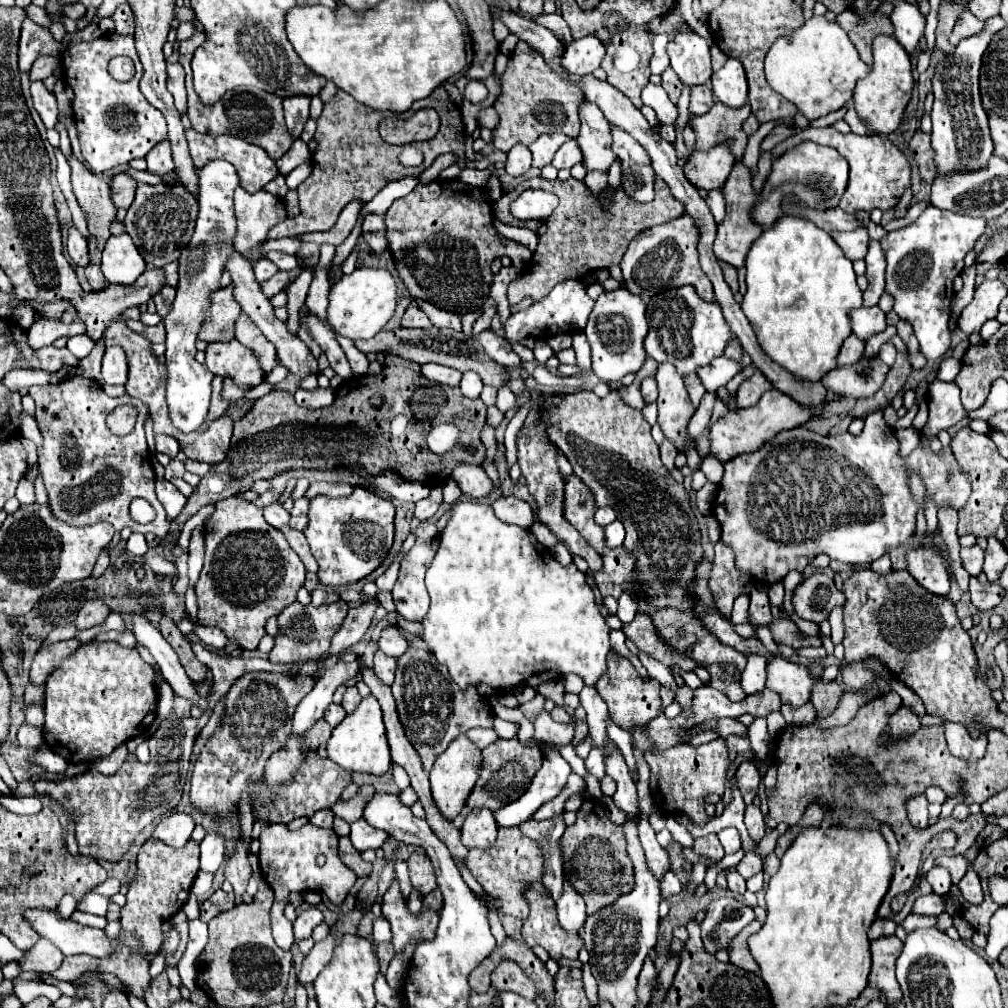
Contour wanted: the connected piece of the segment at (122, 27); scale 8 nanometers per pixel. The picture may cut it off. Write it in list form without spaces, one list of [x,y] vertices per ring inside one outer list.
[[[128,3],[121,4],[111,15],[115,23],[115,31],[122,35],[134,35],[135,23],[133,12]]]

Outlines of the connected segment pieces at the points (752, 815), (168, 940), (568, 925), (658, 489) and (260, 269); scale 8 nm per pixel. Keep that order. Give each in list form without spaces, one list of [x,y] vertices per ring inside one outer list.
[[[747,805],[745,810],[745,825],[751,839],[755,843],[759,843],[765,835],[765,823],[763,823],[763,814],[759,807],[755,805]]]
[[[173,929],[171,933],[165,935],[165,941],[163,941],[163,945],[161,945],[161,951],[165,953],[165,957],[171,957],[171,955],[175,953],[177,945],[179,945],[179,935],[177,935],[177,931]]]
[[[567,877],[563,879],[563,893],[561,893],[561,899],[557,901],[557,913],[559,913],[561,927],[565,927],[567,931],[575,931],[575,933],[581,931],[587,919],[585,901]]]
[[[577,391],[565,397],[559,395],[545,395],[543,401],[543,417],[549,419],[547,435],[549,439],[565,453],[569,459],[573,473],[593,491],[597,499],[597,507],[613,507],[617,509],[617,517],[623,519],[627,537],[625,537],[625,549],[633,551],[637,557],[637,577],[641,579],[641,589],[649,595],[649,599],[641,597],[639,599],[639,611],[653,615],[657,631],[661,631],[675,647],[697,659],[701,665],[709,663],[733,663],[737,665],[739,671],[745,669],[745,659],[735,659],[735,649],[719,643],[719,639],[709,633],[699,619],[693,617],[693,607],[685,599],[687,585],[693,581],[693,571],[703,557],[703,547],[701,547],[701,535],[699,535],[699,525],[697,519],[693,517],[691,503],[689,503],[689,493],[683,489],[681,483],[673,481],[667,469],[661,465],[659,459],[659,447],[651,437],[651,425],[643,419],[641,411],[629,407],[623,403],[617,391],[611,391],[605,397],[597,397],[591,391]]]
[[[265,258],[259,260],[253,267],[254,275],[258,283],[270,279],[278,270],[274,263]]]

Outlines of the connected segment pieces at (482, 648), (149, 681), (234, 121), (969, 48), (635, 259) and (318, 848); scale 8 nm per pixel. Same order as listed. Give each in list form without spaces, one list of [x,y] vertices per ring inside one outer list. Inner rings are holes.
[[[465,501],[453,505],[453,517],[441,531],[441,545],[427,569],[425,583],[431,595],[431,607],[421,621],[421,639],[429,645],[435,659],[449,669],[451,679],[463,691],[479,683],[493,689],[509,689],[515,685],[537,689],[541,683],[561,679],[569,673],[579,675],[587,687],[595,687],[607,673],[611,629],[597,609],[587,577],[575,563],[563,567],[551,549],[541,545],[539,553],[531,531],[503,523],[487,503]]]
[[[112,641],[93,642],[79,647],[47,679],[45,689],[45,725],[43,737],[49,749],[67,763],[91,763],[107,757],[121,743],[143,735],[157,715],[157,691],[153,685],[153,667],[145,663],[136,648],[129,649]]]
[[[195,29],[191,39],[185,39],[179,43],[179,63],[185,69],[185,85],[187,85],[187,93],[189,93],[189,119],[195,131],[199,133],[213,133],[213,135],[237,135],[253,145],[263,147],[275,161],[281,159],[289,147],[293,145],[293,137],[289,135],[285,121],[283,121],[283,107],[281,107],[281,99],[277,95],[265,93],[257,87],[247,87],[245,91],[229,91],[225,93],[215,105],[205,105],[201,103],[199,95],[193,91],[193,77],[191,77],[191,57],[193,51],[205,41],[205,33]]]
[[[995,15],[985,21],[985,27],[981,33],[965,37],[959,41],[955,51],[947,55],[937,67],[933,75],[933,133],[931,133],[931,145],[935,149],[935,163],[939,167],[939,173],[949,173],[957,169],[981,169],[985,167],[987,159],[993,153],[993,141],[989,137],[989,125],[987,125],[987,113],[981,107],[979,97],[979,67],[981,57],[993,37],[1006,27],[1005,21]]]
[[[681,215],[669,223],[641,231],[629,243],[629,247],[621,259],[621,273],[625,279],[625,287],[631,293],[641,295],[643,299],[649,299],[657,291],[673,289],[677,285],[691,285],[703,301],[707,301],[707,303],[715,301],[713,287],[699,265],[697,239],[699,239],[699,231],[689,215]]]
[[[307,823],[295,831],[285,829],[285,825],[265,825],[261,829],[261,853],[259,853],[259,865],[263,871],[263,879],[273,887],[275,891],[275,903],[271,909],[271,923],[273,923],[273,937],[275,943],[283,949],[289,951],[293,945],[293,931],[287,931],[287,917],[283,915],[285,905],[289,903],[289,893],[307,893],[307,891],[319,891],[323,893],[331,903],[341,905],[349,893],[349,889],[355,883],[353,871],[345,867],[339,861],[337,855],[337,843],[339,837],[333,829],[317,827],[313,823]],[[317,855],[325,855],[325,865],[319,867],[315,863]]]

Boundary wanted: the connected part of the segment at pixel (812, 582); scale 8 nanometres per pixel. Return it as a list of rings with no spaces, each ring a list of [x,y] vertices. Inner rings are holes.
[[[815,573],[805,579],[793,593],[793,607],[801,619],[821,623],[829,617],[833,607],[843,607],[845,595],[835,587],[831,577]]]

